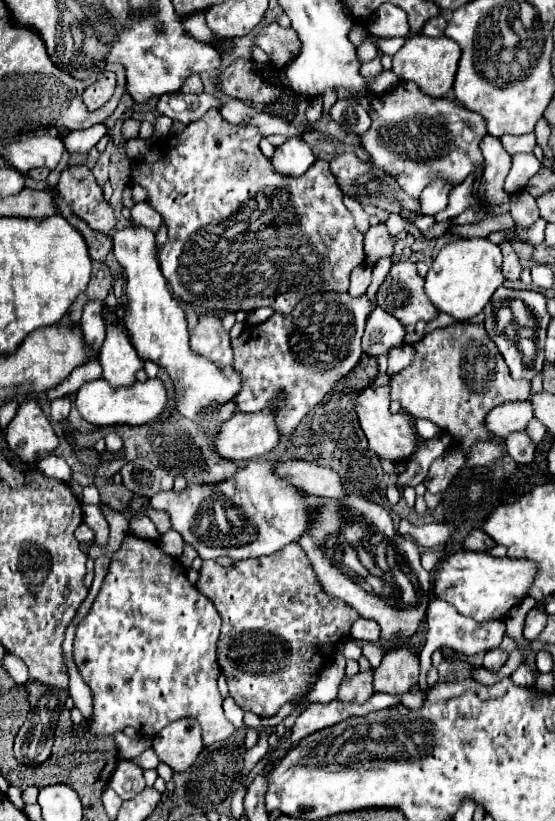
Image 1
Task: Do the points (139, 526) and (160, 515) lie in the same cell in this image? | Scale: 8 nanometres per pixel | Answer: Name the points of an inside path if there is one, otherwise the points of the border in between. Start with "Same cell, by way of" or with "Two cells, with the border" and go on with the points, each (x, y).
Two cells, with the border (147, 516), (152, 522), (154, 522), (156, 528), (158, 529), (158, 532), (161, 535)

